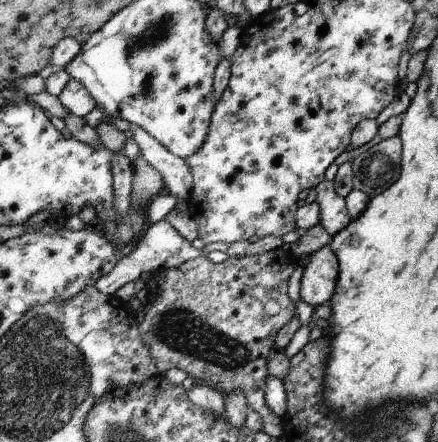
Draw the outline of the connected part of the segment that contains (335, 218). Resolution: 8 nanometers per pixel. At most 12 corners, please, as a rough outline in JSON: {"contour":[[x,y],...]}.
{"contour":[[332,181],[316,185],[319,224],[330,237],[351,223],[345,197]]}

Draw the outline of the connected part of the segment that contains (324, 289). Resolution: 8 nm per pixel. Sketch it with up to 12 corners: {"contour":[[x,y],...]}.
{"contour":[[327,243],[310,253],[300,280],[301,300],[328,304],[339,260]]}

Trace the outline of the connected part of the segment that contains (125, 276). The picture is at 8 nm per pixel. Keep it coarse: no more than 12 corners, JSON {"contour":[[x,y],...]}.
{"contour":[[164,219],[148,225],[135,248],[98,280],[103,295],[142,272],[173,269],[230,242],[198,250]]}

